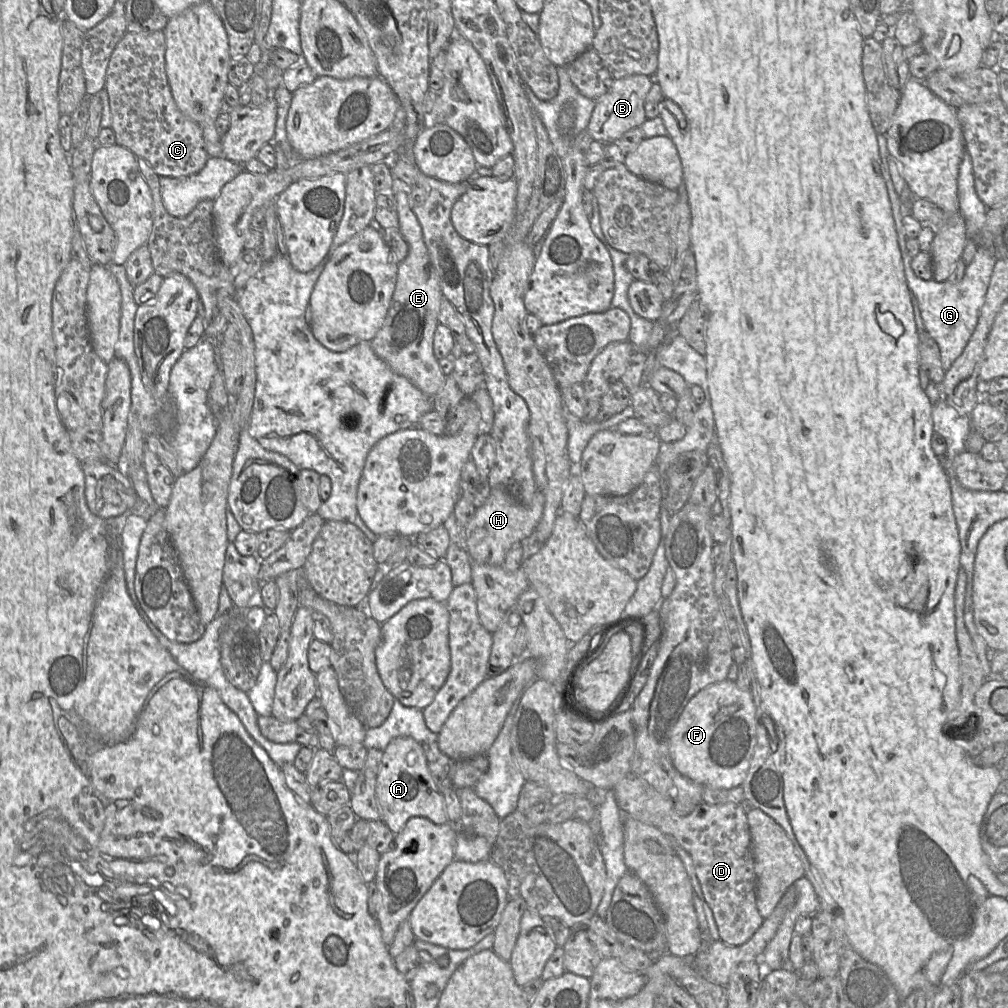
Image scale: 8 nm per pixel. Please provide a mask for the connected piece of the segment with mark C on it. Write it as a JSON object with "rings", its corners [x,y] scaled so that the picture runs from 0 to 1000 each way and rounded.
{"rings":[[[163,31],[125,32],[114,47],[105,71],[104,87],[115,143],[144,158],[158,176],[197,172],[207,157],[199,126],[177,108],[164,69]]]}

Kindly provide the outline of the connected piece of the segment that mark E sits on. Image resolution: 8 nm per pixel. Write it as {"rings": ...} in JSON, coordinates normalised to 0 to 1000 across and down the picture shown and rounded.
{"rings":[[[390,176],[388,189],[394,201],[395,227],[405,243],[405,252],[395,261],[393,284],[383,315],[367,342],[371,350],[392,370],[404,375],[419,390],[430,395],[442,376],[430,350],[431,330],[436,321],[439,294],[421,241],[418,223],[407,205],[407,187],[397,178]]]}

